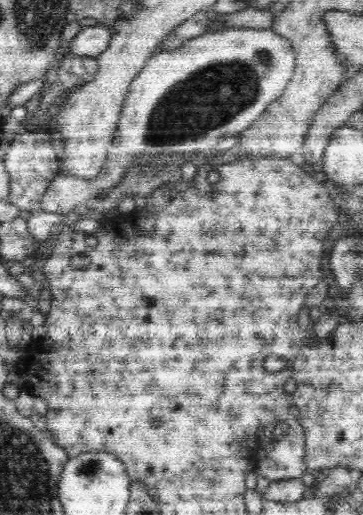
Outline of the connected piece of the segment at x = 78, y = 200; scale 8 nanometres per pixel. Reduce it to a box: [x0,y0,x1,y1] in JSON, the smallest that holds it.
[41,27,295,216]

